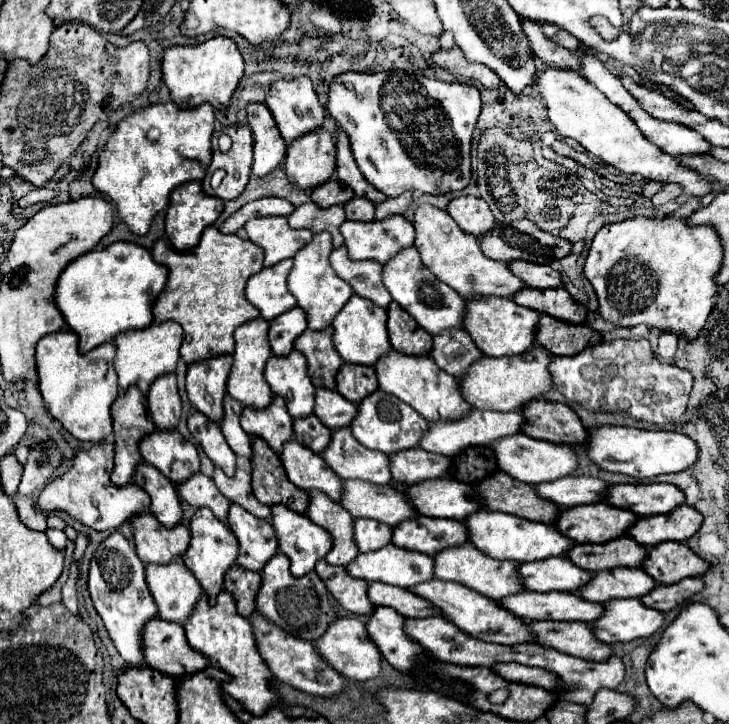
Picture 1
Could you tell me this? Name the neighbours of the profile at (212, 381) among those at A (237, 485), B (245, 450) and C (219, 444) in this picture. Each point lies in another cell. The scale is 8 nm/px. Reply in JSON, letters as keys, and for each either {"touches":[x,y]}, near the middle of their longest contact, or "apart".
{"A":"apart","B":{"touches":[223,409]},"C":{"touches":[207,417]}}

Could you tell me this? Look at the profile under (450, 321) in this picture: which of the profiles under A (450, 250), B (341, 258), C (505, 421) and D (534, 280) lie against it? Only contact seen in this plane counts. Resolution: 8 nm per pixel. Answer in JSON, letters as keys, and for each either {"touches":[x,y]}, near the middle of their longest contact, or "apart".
{"A":{"touches":[437,277]},"B":{"touches":[384,285]},"C":"apart","D":"apart"}

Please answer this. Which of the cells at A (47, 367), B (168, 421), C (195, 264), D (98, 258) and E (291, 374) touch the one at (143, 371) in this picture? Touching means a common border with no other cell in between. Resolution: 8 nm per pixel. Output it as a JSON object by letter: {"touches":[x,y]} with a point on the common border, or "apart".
{"A":{"touches":[114,367]},"B":{"touches":[156,378]},"C":{"touches":[182,331]},"D":{"touches":[132,330]},"E":"apart"}

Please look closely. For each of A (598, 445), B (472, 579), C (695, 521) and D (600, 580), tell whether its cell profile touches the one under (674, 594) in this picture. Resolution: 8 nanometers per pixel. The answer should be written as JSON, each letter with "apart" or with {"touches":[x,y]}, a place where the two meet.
{"A":"apart","B":"apart","C":"apart","D":{"touches":[650,591]}}

